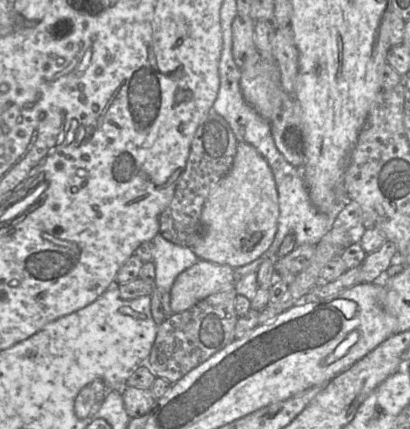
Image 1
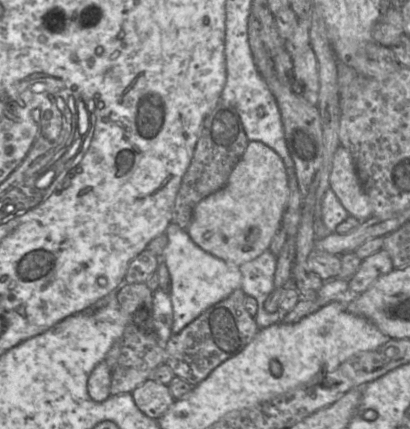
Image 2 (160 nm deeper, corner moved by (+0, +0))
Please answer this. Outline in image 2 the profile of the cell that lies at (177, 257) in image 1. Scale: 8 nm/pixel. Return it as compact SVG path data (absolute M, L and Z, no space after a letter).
M170 223L165 231L168 244L159 258L168 268L171 280L171 300L174 321L172 333L181 332L206 309L228 297L234 290L242 288L240 266L217 258L201 249L191 239L188 231Z

